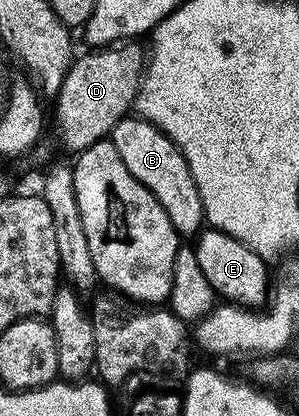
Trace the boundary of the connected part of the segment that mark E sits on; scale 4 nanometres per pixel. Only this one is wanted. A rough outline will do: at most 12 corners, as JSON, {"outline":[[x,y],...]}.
{"outline":[[210,227],[193,248],[224,302],[268,304],[273,277],[257,251]]}

